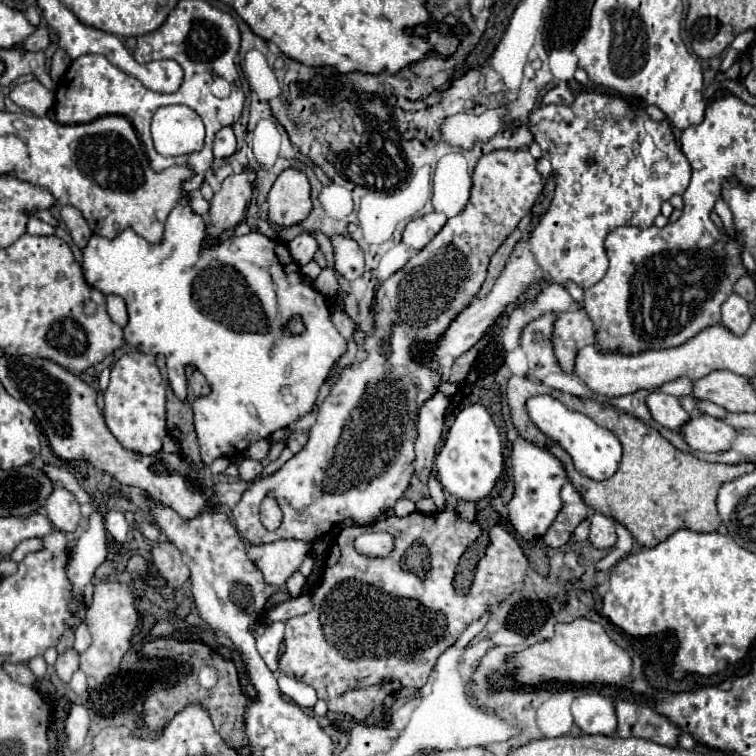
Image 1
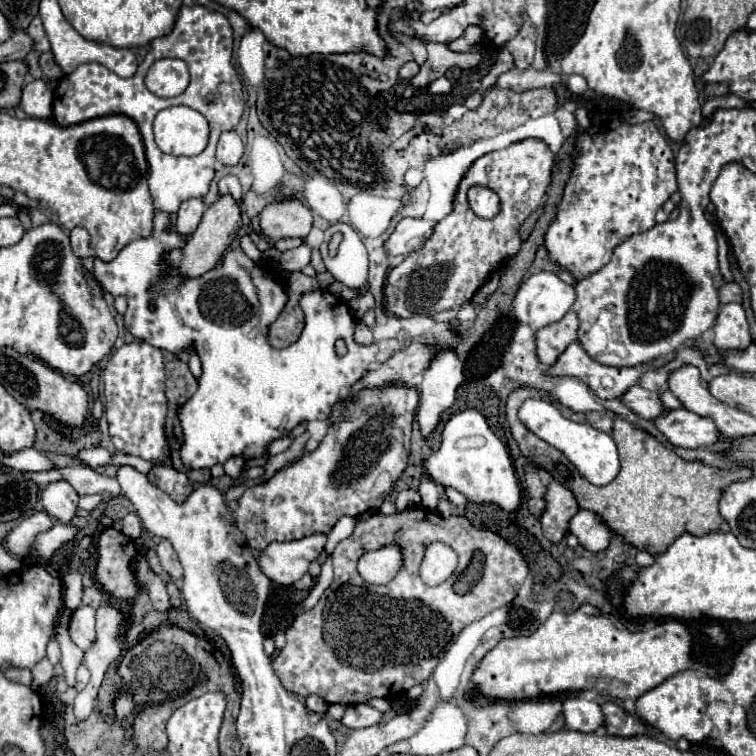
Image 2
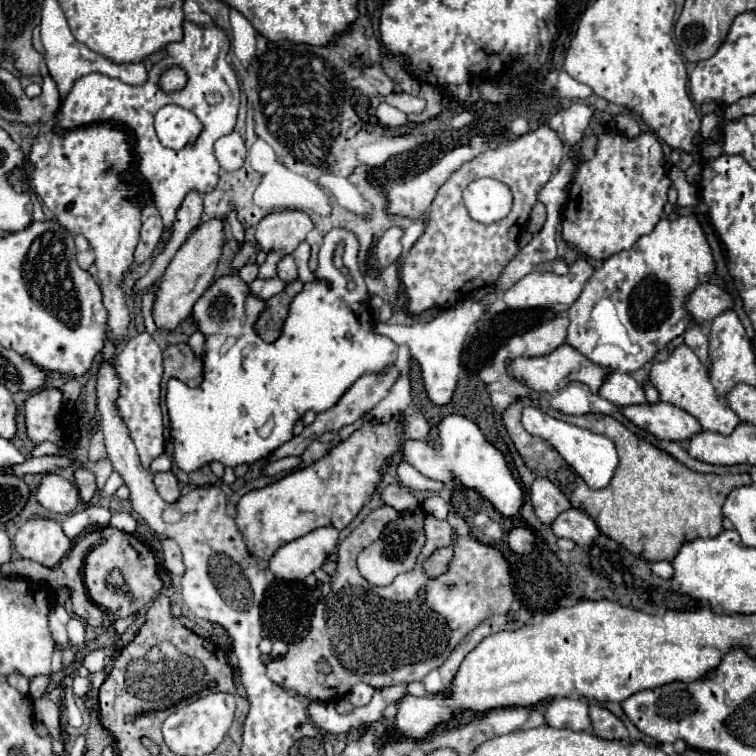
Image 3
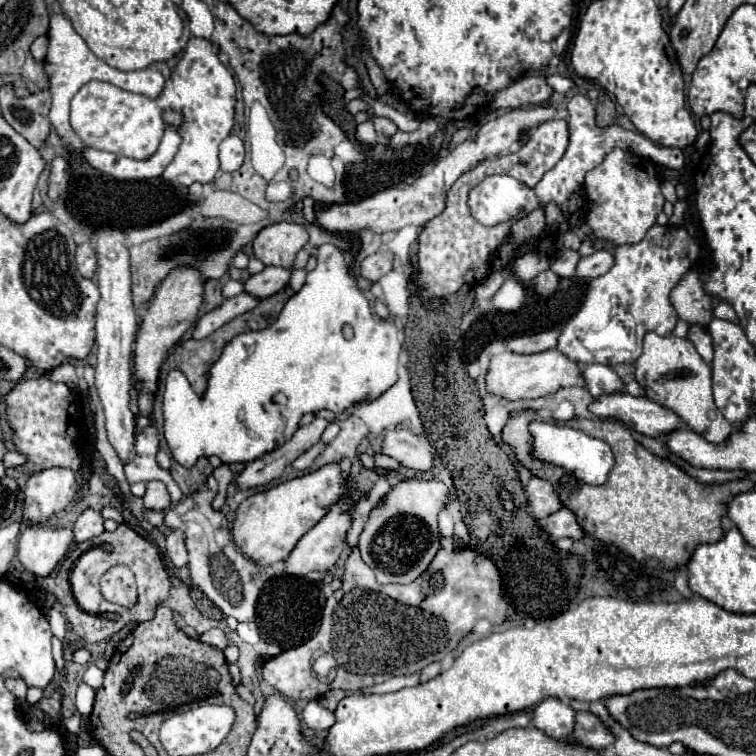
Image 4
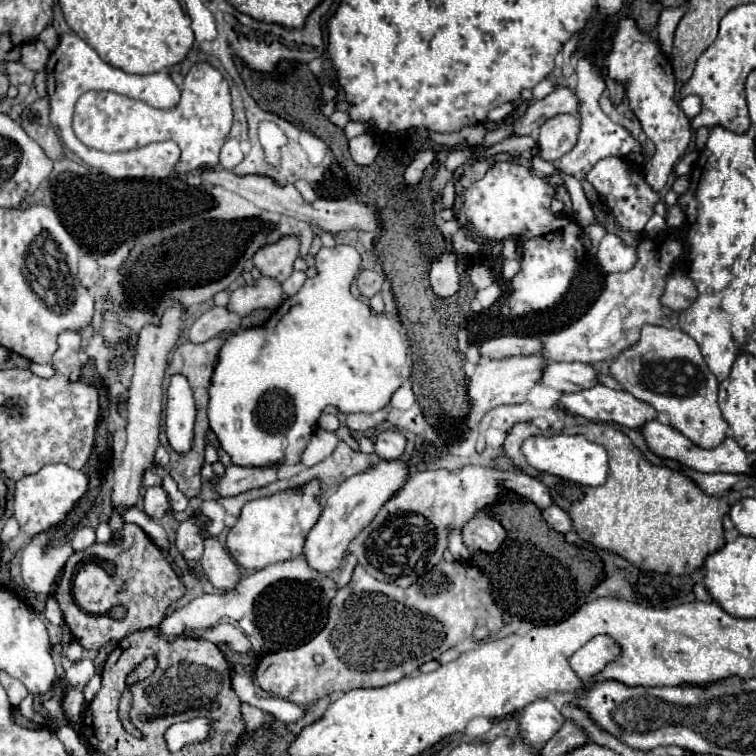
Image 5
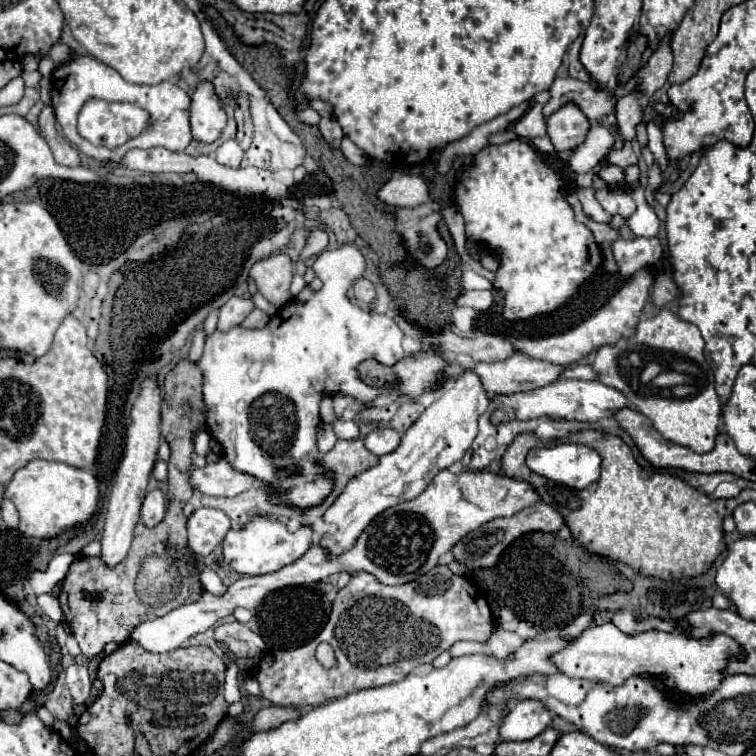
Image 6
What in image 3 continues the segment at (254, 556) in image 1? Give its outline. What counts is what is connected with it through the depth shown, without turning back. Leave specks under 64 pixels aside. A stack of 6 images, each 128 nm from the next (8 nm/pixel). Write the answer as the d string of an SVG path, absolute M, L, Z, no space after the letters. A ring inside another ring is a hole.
M322 526L306 536L284 544L268 562L274 576L284 580L304 580L316 572L338 544L340 532L334 526Z

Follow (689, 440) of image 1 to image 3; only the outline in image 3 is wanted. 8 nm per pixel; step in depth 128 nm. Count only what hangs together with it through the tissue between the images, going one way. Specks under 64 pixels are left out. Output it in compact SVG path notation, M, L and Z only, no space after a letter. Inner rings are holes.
M664 402L632 404L632 406L620 408L620 412L632 424L654 434L658 440L686 442L696 432L702 430L694 416L690 416L688 412L684 412L672 404L664 404Z

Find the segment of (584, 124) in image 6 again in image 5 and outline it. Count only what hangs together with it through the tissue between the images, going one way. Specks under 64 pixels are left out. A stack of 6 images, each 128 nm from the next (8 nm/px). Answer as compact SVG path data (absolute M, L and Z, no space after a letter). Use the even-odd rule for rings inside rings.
M558 114L546 120L538 134L540 156L548 162L556 162L576 146L578 132L580 132L580 120L572 114Z

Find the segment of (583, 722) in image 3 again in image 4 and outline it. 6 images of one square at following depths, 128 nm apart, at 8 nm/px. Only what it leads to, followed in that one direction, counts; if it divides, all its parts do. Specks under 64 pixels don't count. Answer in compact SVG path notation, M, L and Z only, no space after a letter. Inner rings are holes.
M546 698L542 700L534 712L532 712L532 724L540 728L544 734L548 734L554 740L562 740L572 734L576 712L568 708L568 702L562 702L558 698Z

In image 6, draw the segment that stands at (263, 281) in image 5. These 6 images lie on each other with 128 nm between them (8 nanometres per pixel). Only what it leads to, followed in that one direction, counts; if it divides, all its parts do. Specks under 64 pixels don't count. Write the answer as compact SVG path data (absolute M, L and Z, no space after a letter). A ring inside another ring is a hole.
M234 296L232 300L228 300L228 304L224 304L224 308L218 314L218 330L220 332L228 332L234 326L240 326L242 320L254 310L254 302L250 298L238 298Z

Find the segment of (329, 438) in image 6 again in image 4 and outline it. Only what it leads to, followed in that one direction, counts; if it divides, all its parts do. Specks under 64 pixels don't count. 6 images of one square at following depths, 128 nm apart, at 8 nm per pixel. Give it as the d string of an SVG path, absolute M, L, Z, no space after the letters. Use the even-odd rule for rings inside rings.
M320 440L320 442L318 442L318 444L314 444L312 448L308 448L302 456L298 456L298 458L296 458L296 462L294 462L292 466L294 466L294 468L298 468L298 470L306 470L306 468L310 468L310 466L312 466L312 462L314 462L322 452L324 452L324 448L326 448L326 442L322 442L322 440Z

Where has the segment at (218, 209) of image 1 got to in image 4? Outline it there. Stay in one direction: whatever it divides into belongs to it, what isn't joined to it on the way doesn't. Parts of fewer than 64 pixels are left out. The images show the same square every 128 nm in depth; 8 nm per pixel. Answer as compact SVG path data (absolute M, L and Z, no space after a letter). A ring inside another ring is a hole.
M176 268L176 272L170 272L168 278L160 284L156 290L150 308L146 310L136 346L134 346L134 390L138 394L138 414L134 418L136 428L146 428L152 424L150 416L154 412L154 392L160 376L160 366L168 356L168 350L184 336L184 332L196 322L198 308L202 304L202 290L204 290L204 280L192 272L192 268Z

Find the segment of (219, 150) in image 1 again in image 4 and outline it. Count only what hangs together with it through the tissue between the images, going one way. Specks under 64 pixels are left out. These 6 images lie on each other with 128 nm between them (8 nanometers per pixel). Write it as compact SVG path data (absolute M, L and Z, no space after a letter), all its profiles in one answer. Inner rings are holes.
M230 134L222 144L220 144L220 170L224 172L234 172L242 166L244 162L244 142Z

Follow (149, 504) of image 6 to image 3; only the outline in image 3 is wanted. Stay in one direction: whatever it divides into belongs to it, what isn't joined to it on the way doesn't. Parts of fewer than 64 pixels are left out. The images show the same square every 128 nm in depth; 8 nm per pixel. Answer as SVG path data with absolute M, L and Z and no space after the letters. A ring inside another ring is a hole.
M164 472L164 474L154 474L154 486L158 490L158 494L166 500L166 502L176 502L180 498L180 490L178 490L178 478L172 472Z

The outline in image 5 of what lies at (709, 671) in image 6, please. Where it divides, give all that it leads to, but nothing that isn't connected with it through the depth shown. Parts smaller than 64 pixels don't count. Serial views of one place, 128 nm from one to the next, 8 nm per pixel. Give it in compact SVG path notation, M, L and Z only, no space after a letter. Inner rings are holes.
M600 634L600 636L594 636L590 642L586 642L580 650L576 650L568 662L582 682L586 680L590 682L610 662L614 662L618 654L620 654L620 644L608 634Z

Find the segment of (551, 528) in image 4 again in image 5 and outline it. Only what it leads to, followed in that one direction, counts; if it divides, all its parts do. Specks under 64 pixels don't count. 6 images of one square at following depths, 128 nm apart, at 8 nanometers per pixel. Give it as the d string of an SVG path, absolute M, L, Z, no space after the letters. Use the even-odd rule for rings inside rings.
M556 504L548 506L546 510L542 510L542 516L548 522L548 526L554 528L556 532L560 532L560 534L566 534L568 530L572 530L572 522L570 522L568 514L560 506L556 506Z

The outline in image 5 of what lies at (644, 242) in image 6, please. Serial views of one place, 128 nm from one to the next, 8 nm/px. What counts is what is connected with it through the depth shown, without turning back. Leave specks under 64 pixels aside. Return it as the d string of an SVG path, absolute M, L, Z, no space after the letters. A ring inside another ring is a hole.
M606 234L596 252L598 264L604 272L628 272L638 262L636 248L626 246L616 234Z

